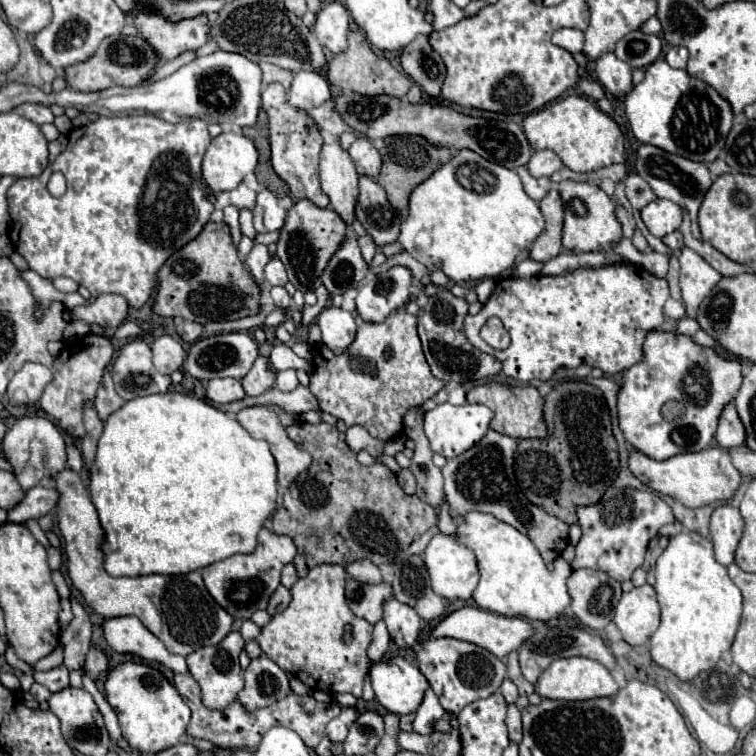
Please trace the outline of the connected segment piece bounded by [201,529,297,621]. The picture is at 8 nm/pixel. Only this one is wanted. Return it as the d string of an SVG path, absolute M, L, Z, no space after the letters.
M261 529L259 531L259 545L249 555L233 555L219 563L205 567L203 581L211 597L227 609L235 619L249 619L257 609L267 609L267 601L279 585L279 575L283 565L291 563L295 557L295 543L287 535L277 535L273 531Z

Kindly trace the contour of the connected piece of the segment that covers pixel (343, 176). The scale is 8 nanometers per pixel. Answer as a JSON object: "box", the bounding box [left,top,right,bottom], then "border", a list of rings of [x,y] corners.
{"box":[321,141,357,225],"border":[[[339,141],[323,145],[321,149],[321,187],[331,199],[331,207],[341,215],[341,219],[351,225],[355,219],[357,205],[357,171],[349,153],[341,147]]]}

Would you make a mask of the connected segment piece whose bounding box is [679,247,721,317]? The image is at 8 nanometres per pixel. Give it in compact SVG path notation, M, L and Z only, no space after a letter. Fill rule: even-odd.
M689 247L681 249L679 263L681 263L681 279L679 279L681 295L687 307L687 315L695 317L699 303L707 297L713 285L721 281L721 273L717 273L699 253L695 253Z

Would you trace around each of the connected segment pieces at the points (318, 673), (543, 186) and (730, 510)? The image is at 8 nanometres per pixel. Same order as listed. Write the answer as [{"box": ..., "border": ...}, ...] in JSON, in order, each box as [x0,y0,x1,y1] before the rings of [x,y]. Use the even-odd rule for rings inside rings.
[{"box":[257,565,373,697],"border":[[[317,565],[307,577],[291,587],[291,603],[285,611],[271,617],[257,637],[263,653],[277,661],[281,669],[293,673],[311,689],[321,689],[329,695],[351,693],[361,697],[365,675],[371,667],[367,647],[371,643],[373,625],[355,617],[345,601],[345,569],[341,565]],[[345,627],[353,627],[349,643],[343,641]]]},{"box":[517,167,553,201],"border":[[[527,167],[517,169],[517,173],[519,173],[521,181],[523,181],[525,193],[527,193],[531,199],[535,199],[535,201],[541,201],[541,199],[549,193],[549,189],[553,187],[551,179],[547,179],[547,177],[541,177],[541,179],[531,177],[531,175],[529,175],[529,171],[527,171]]]},{"box":[711,505,743,565],"border":[[[719,505],[711,515],[711,539],[715,545],[715,559],[721,565],[731,565],[735,549],[743,535],[743,517],[733,505]]]}]

